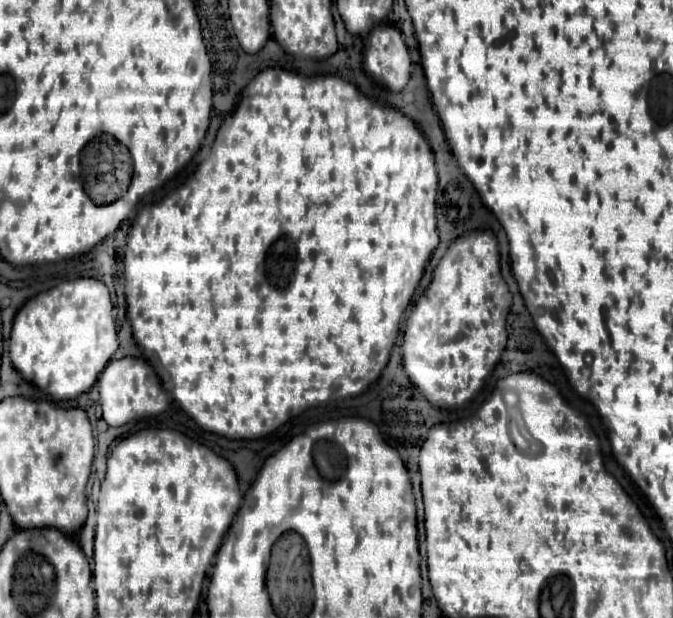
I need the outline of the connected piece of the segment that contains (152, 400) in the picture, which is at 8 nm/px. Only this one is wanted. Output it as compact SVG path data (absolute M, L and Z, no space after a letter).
M126 356L120 360L110 360L98 378L102 416L108 426L124 426L126 422L142 416L154 416L166 410L168 394L162 388L154 368L144 358Z

